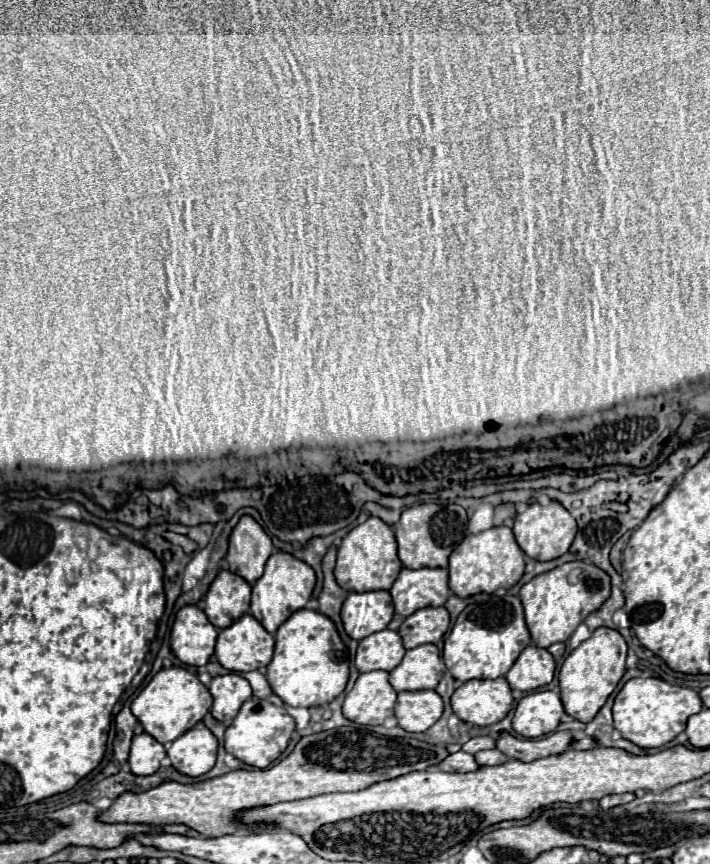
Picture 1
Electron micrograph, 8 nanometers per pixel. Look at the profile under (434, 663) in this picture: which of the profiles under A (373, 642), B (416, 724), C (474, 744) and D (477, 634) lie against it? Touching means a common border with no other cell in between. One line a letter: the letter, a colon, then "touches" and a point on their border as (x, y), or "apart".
A: touches (399, 662)
B: touches (416, 690)
C: apart
D: touches (442, 660)

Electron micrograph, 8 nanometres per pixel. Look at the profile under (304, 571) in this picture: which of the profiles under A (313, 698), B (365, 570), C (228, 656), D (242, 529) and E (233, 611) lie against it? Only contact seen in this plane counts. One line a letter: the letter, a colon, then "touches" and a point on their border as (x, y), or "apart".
A: touches (288, 618)
B: apart
C: touches (260, 623)
D: touches (264, 567)
E: touches (250, 597)

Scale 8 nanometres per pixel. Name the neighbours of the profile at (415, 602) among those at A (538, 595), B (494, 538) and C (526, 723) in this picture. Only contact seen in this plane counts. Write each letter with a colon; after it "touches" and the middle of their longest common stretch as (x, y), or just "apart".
A: apart
B: touches (448, 581)
C: apart

